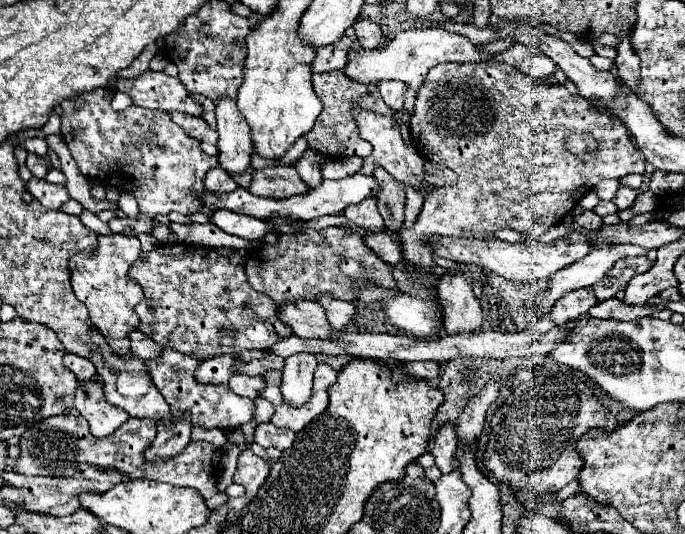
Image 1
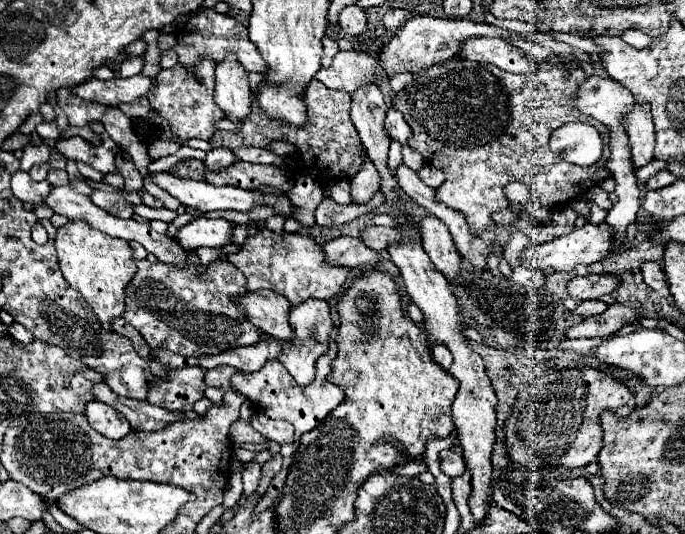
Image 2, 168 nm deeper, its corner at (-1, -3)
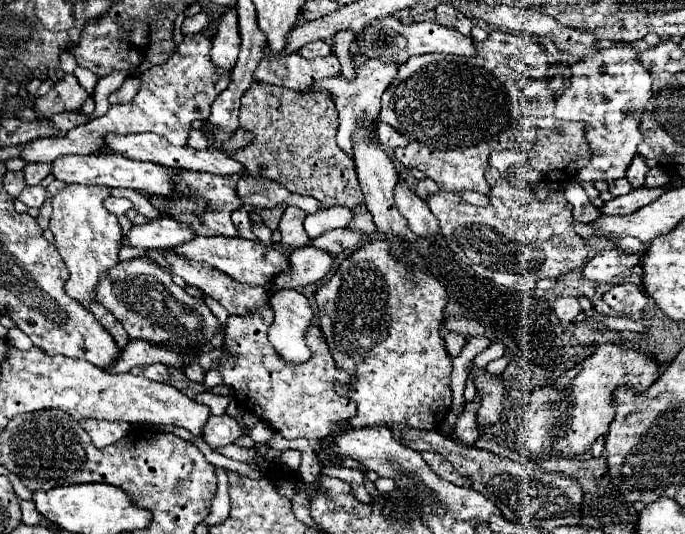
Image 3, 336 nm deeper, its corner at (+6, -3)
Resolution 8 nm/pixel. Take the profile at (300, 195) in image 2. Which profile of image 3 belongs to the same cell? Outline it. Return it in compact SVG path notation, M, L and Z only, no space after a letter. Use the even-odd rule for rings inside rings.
M286 207L282 219L280 219L280 231L282 231L282 243L292 247L304 247L310 239L302 227L306 213L298 207Z

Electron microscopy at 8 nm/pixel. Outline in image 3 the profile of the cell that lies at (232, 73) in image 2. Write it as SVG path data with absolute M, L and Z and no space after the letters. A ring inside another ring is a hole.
M232 7L228 13L222 15L210 51L210 59L220 75L230 73L230 69L236 63L238 51L240 51L240 35L236 31L236 7Z

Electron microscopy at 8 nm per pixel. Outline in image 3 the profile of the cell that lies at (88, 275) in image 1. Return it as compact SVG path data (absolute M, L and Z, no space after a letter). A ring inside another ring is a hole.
M68 185L52 197L52 217L50 231L54 235L54 245L64 259L70 277L66 281L66 291L80 303L94 303L96 285L100 277L118 265L118 251L122 247L122 231L118 219L108 213L102 201L108 197L106 187L86 187Z

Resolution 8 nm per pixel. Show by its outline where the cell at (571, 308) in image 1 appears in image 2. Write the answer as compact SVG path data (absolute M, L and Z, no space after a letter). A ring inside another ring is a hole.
M591 273L585 277L573 277L567 289L571 297L587 301L587 299L599 299L603 295L609 295L619 287L619 283L621 283L619 277L613 273Z

